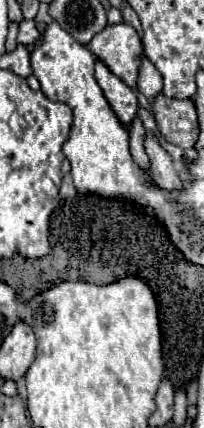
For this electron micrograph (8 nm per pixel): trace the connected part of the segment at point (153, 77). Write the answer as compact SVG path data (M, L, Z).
M142 59L142 65L140 65L138 91L146 97L156 97L158 93L162 93L162 75L148 59Z

